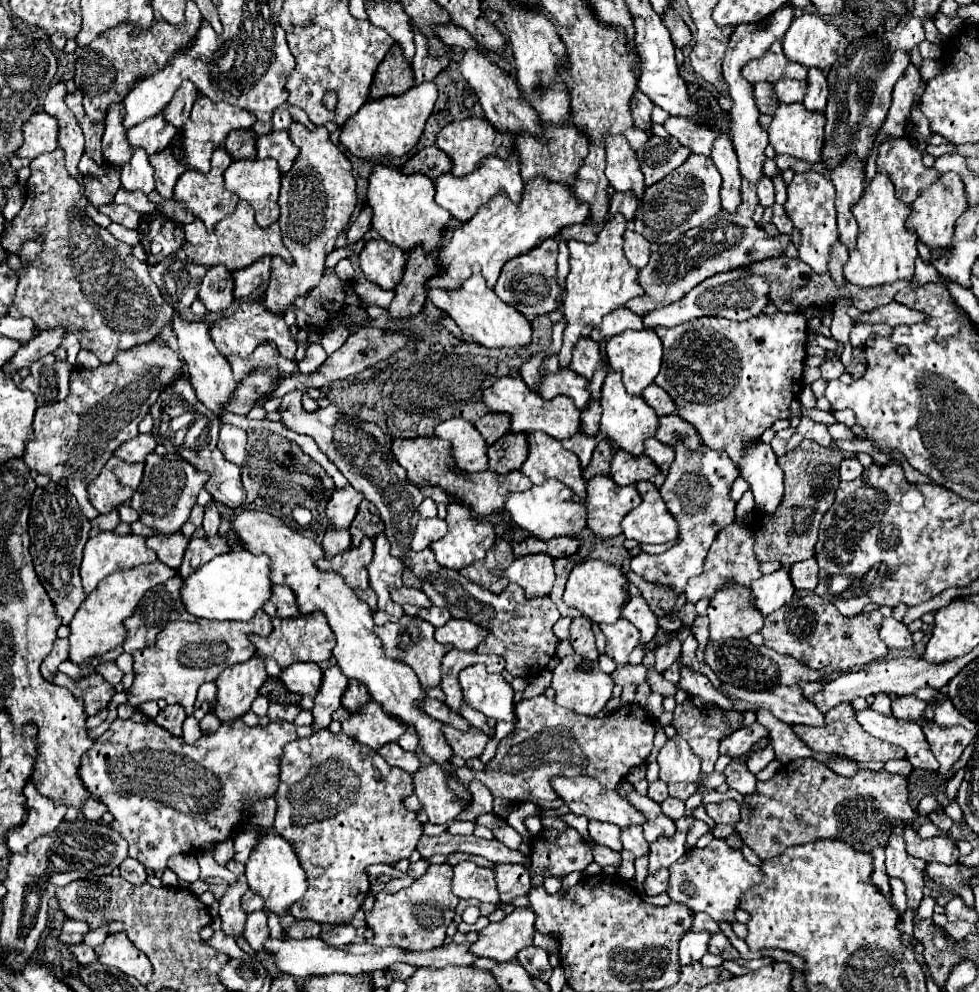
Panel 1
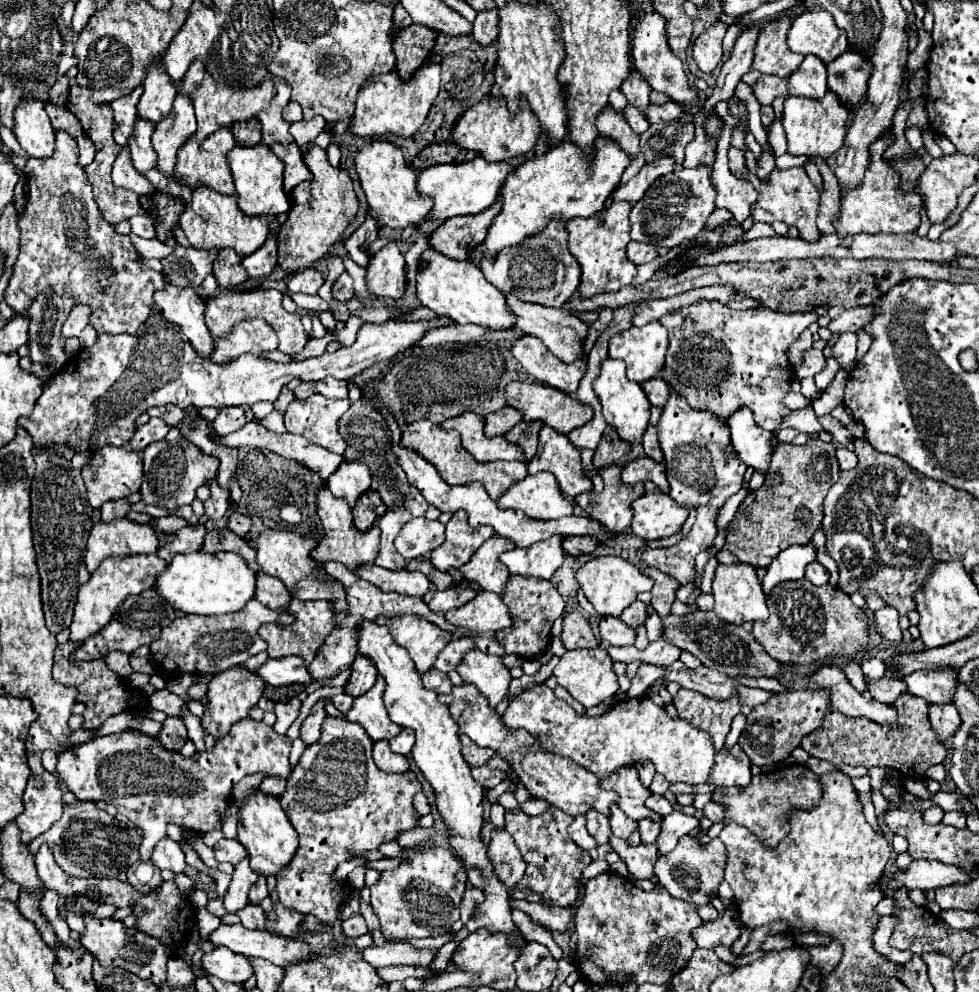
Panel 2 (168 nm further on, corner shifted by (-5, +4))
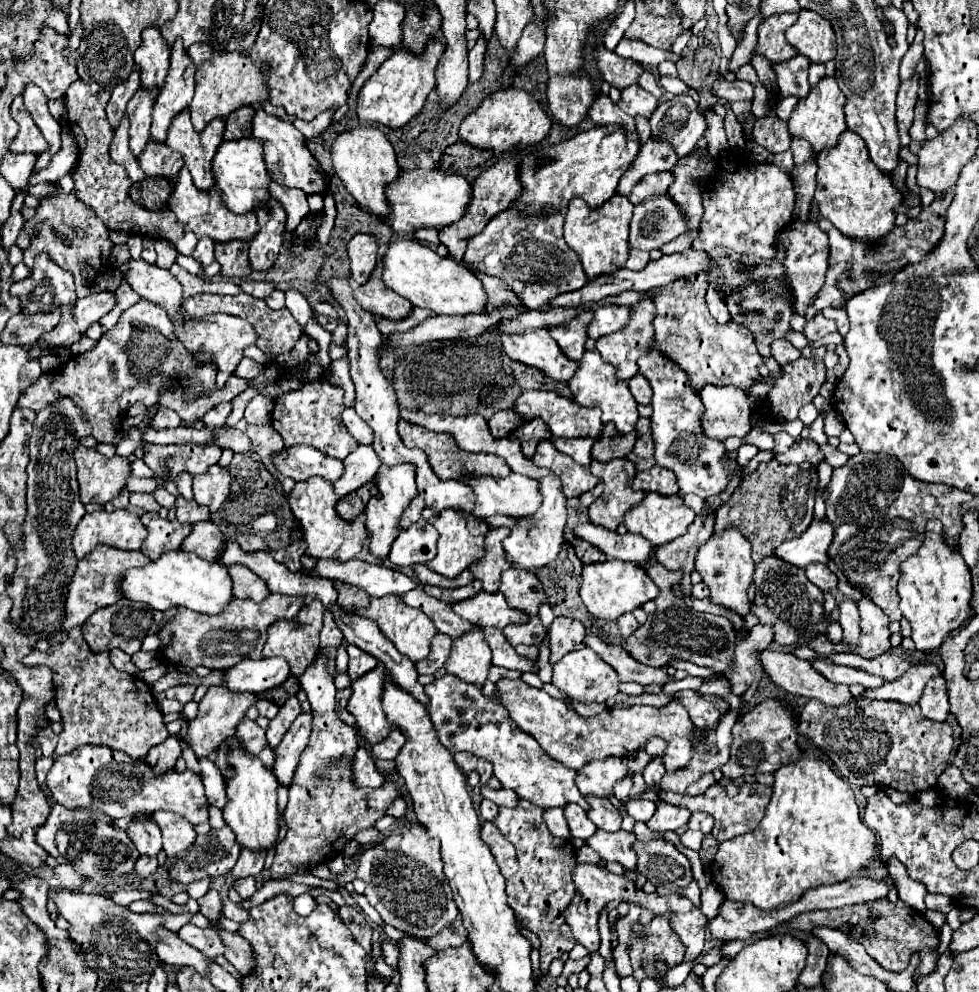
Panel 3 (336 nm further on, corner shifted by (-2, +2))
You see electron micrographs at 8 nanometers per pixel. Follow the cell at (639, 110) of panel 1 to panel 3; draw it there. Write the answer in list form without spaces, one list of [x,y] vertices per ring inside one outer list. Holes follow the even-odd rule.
[[[599,46],[597,48],[597,60],[599,60],[599,70],[605,76],[605,82],[611,86],[617,86],[619,90],[625,90],[631,84],[639,82],[639,76],[643,74],[643,66],[633,62],[631,58],[623,58],[615,52],[609,52],[607,48]]]

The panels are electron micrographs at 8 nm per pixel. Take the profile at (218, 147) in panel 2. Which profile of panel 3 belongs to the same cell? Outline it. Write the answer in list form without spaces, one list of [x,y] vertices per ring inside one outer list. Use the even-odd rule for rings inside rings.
[[[183,110],[169,128],[165,144],[183,156],[185,166],[193,176],[193,184],[199,190],[209,190],[215,186],[215,178],[211,174],[211,160],[223,142],[223,130],[225,120],[217,118],[209,122],[201,134],[197,134],[189,120],[189,110]]]

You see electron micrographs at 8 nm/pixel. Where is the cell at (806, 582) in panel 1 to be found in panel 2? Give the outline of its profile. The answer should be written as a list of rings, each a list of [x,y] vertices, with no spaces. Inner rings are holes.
[[[812,562],[812,564],[808,564],[808,568],[806,568],[806,578],[808,578],[814,586],[820,586],[820,584],[828,584],[830,574],[828,574],[828,570],[826,570],[820,562]]]

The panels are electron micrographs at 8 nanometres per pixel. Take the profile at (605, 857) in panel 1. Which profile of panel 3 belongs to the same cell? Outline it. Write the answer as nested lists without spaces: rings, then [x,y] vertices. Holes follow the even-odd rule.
[[[551,808],[551,810],[545,810],[545,820],[547,820],[547,826],[549,826],[551,834],[555,834],[557,838],[573,840],[571,834],[569,834],[569,824],[565,822],[563,808]]]

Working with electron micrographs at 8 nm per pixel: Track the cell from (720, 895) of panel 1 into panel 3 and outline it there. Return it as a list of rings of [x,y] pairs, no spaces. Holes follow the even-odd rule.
[[[653,840],[649,844],[635,842],[637,872],[643,874],[651,884],[679,892],[693,882],[691,862],[681,854],[669,840]]]

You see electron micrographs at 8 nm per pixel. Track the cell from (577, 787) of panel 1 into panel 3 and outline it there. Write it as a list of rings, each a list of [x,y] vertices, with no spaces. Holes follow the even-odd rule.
[[[445,674],[425,686],[425,692],[429,696],[429,714],[437,726],[439,740],[449,746],[451,752],[467,750],[489,760],[503,788],[515,790],[519,798],[525,798],[539,808],[565,808],[567,804],[581,804],[589,810],[587,800],[575,784],[575,770],[553,760],[531,734],[525,734],[515,726],[509,712],[501,704],[487,700],[477,686],[469,686],[459,678]]]

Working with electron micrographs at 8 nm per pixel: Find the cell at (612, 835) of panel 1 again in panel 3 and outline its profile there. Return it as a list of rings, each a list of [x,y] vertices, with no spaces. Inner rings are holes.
[[[575,804],[565,806],[565,818],[567,818],[567,824],[571,828],[573,838],[587,840],[597,832],[597,826],[589,820],[587,812],[581,806],[575,806]]]

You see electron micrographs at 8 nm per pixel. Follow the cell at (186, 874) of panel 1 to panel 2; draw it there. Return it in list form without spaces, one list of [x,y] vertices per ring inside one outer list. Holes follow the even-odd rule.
[[[164,838],[154,846],[152,862],[160,870],[172,870],[174,874],[184,872],[184,868],[186,868],[186,860],[184,860],[184,852],[182,852],[180,844],[170,838]]]

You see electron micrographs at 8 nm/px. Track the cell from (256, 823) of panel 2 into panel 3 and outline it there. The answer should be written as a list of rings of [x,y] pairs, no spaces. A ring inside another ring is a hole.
[[[229,742],[229,764],[235,768],[231,780],[227,780],[227,806],[223,808],[223,818],[235,832],[237,844],[247,850],[269,852],[279,838],[279,808],[277,808],[277,776],[263,766],[263,762],[241,750],[237,742]]]

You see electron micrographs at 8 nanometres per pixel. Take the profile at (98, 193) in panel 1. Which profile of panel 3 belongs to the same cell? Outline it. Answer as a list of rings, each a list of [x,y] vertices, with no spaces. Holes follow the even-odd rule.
[[[77,80],[69,86],[69,90],[65,92],[65,108],[69,114],[69,122],[71,122],[71,130],[75,134],[75,140],[79,144],[79,162],[77,162],[77,170],[73,174],[75,180],[75,190],[77,196],[95,210],[95,214],[109,226],[109,230],[123,230],[129,234],[145,234],[145,236],[153,236],[155,240],[169,240],[173,242],[173,246],[177,248],[179,254],[183,256],[191,256],[195,246],[197,246],[197,238],[195,234],[185,234],[183,228],[177,224],[175,214],[171,210],[145,210],[143,206],[135,204],[129,198],[129,176],[125,174],[125,170],[121,165],[114,163],[109,158],[109,142],[113,140],[113,128],[107,122],[105,116],[105,104],[109,100],[109,92],[101,90],[99,94],[93,94],[89,84]]]

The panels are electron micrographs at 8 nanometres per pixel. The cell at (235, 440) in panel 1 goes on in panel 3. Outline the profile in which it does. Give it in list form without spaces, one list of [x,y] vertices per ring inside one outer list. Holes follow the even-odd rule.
[[[223,402],[223,404],[217,404],[215,408],[211,408],[205,416],[203,416],[203,424],[209,428],[209,430],[215,430],[215,428],[223,428],[227,418],[231,414],[231,404],[229,402]]]

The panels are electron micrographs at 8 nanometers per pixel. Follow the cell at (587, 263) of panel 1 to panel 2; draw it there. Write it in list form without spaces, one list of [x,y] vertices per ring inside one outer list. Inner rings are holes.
[[[612,202],[608,208],[590,218],[572,218],[566,222],[566,230],[570,234],[568,248],[582,268],[582,282],[578,290],[584,298],[600,292],[616,292],[630,284],[636,276],[636,266],[626,258],[626,244],[630,242],[630,208],[632,204],[628,202]]]

